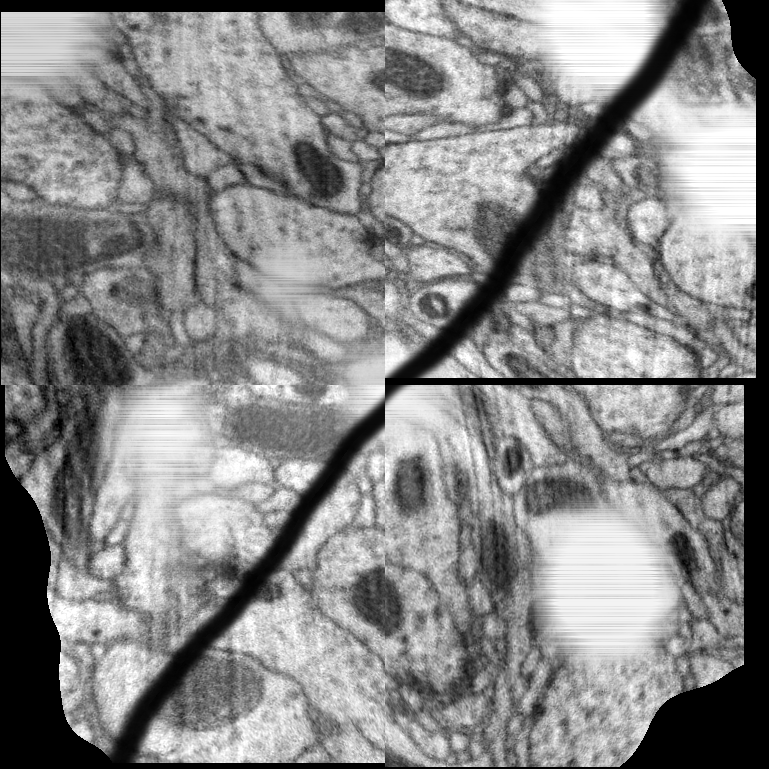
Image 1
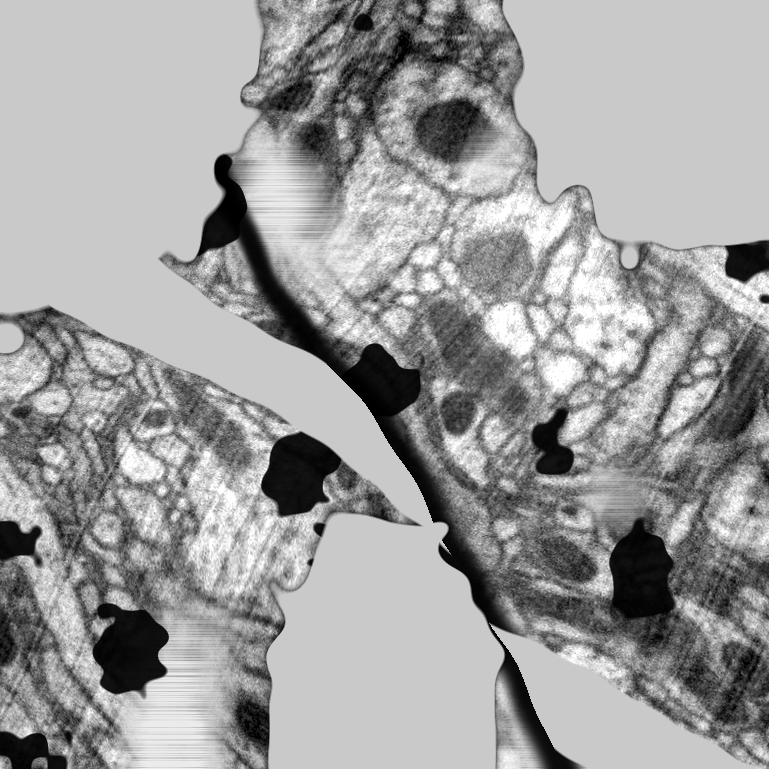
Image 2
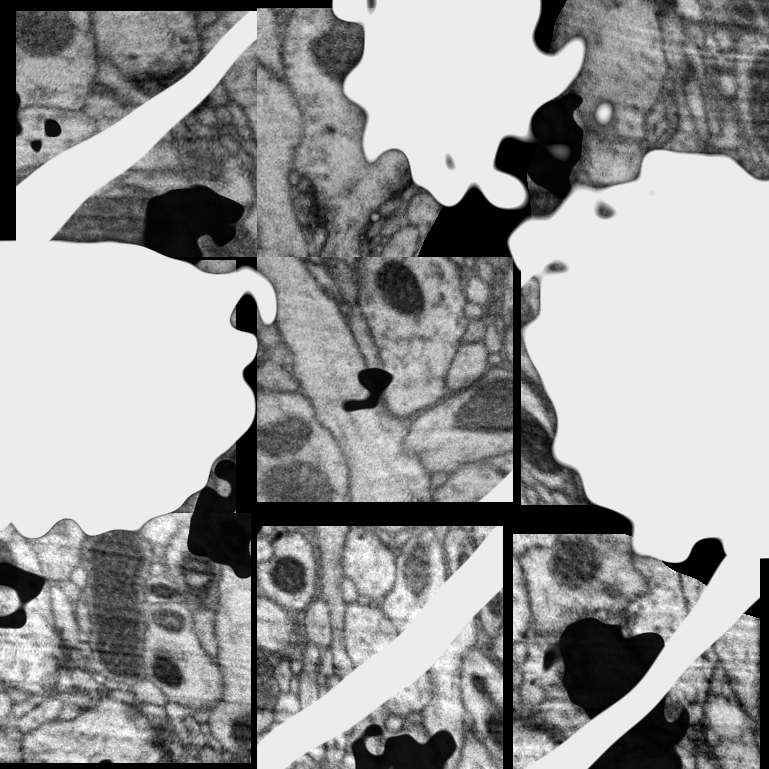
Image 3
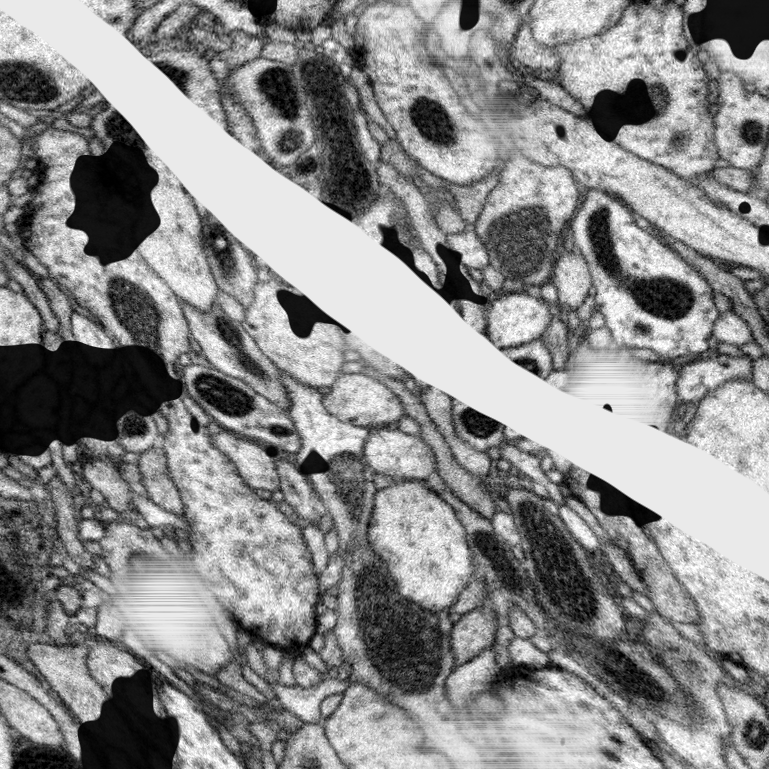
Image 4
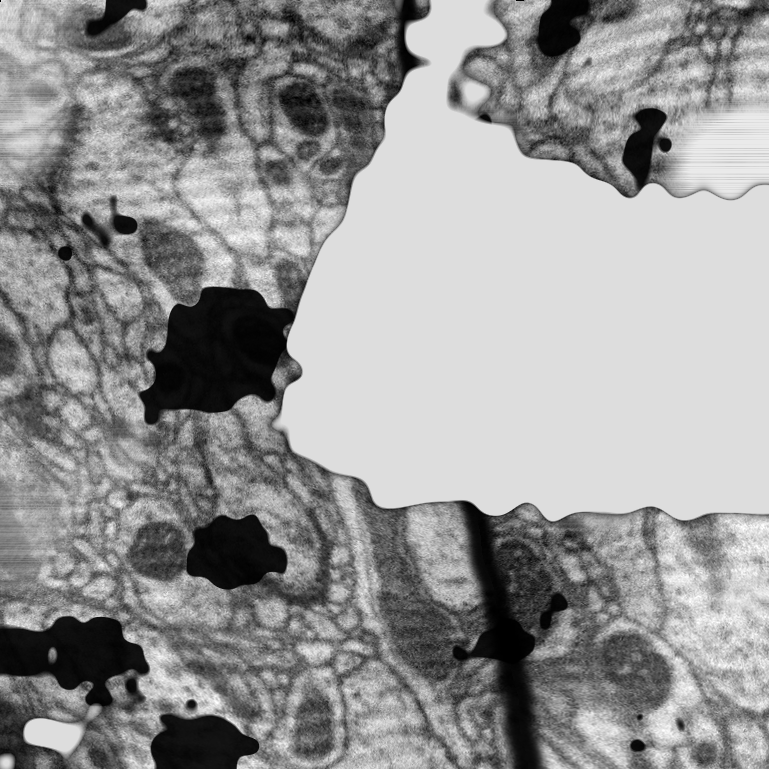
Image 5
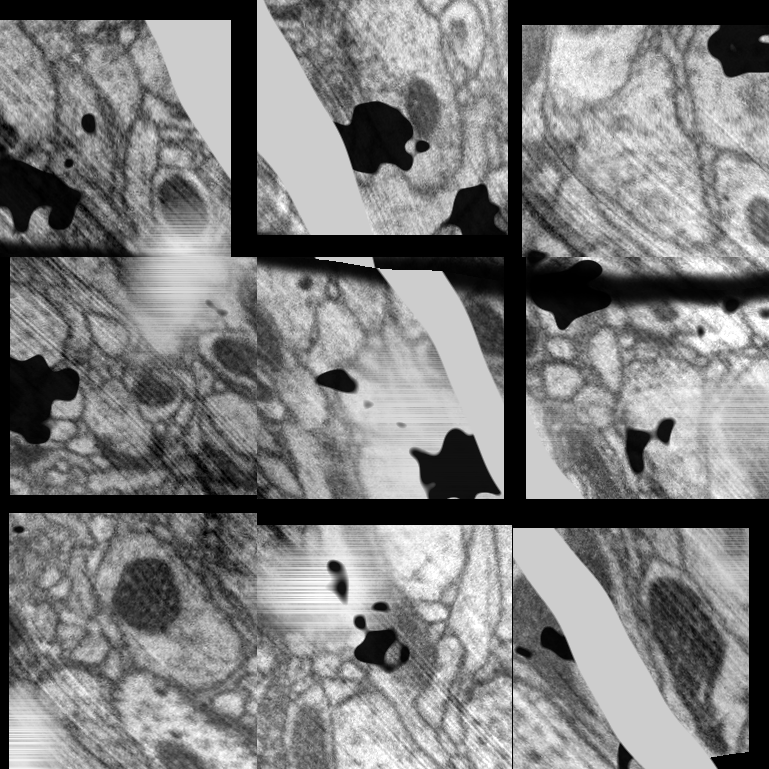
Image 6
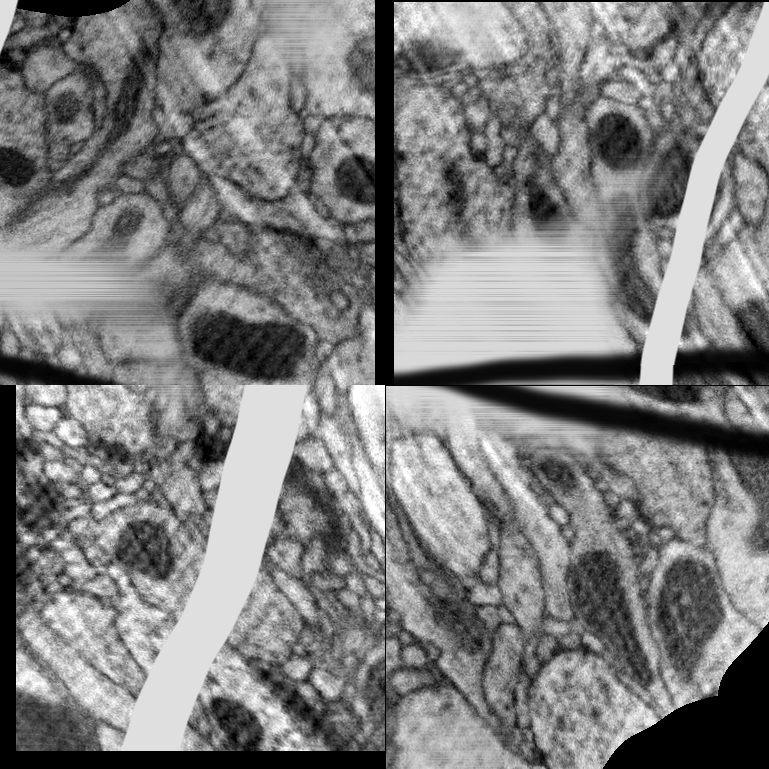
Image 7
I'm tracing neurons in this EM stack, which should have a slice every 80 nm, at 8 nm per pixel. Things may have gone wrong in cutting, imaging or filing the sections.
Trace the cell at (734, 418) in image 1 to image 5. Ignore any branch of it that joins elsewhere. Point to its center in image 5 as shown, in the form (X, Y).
(44, 94)

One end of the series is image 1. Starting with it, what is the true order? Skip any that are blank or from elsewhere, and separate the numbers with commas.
1, 2, 3, 4, 5, 6, 7

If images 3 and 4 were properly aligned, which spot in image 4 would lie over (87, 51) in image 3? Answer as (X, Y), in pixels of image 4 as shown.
(585, 101)

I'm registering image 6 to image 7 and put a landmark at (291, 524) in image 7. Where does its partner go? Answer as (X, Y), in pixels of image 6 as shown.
(250, 550)

